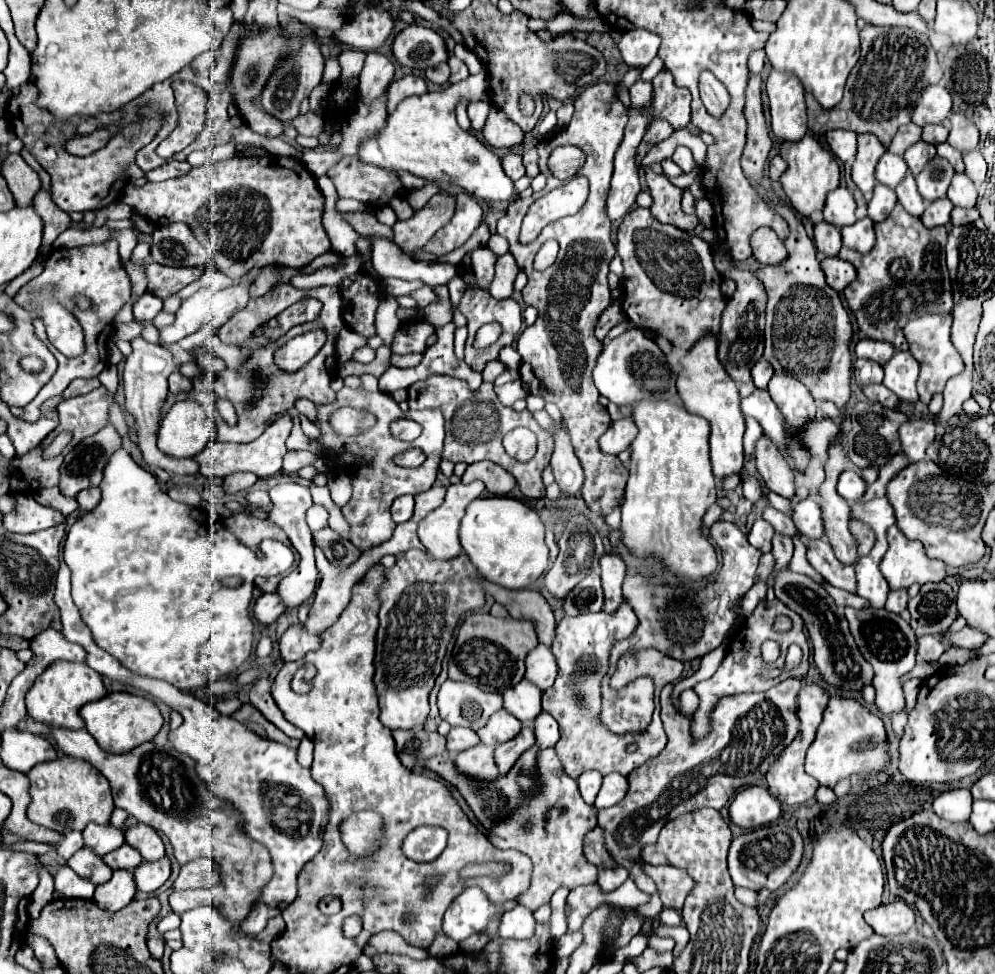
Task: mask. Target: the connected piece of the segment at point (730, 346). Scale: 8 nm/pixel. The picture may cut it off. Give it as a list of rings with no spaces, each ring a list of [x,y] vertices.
[[[720,256],[718,270],[736,282],[736,292],[728,298],[722,312],[722,326],[718,334],[718,358],[732,380],[750,382],[752,366],[762,358],[764,352],[764,310],[766,310],[766,290],[762,282],[750,270],[736,270],[732,260]]]

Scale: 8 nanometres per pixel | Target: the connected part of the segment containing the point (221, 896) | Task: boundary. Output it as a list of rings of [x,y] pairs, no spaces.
[[[52,728],[52,734],[66,756],[86,760],[110,780],[116,808],[126,810],[138,822],[144,822],[146,826],[152,826],[168,836],[180,866],[200,856],[214,858],[220,864],[222,882],[212,888],[216,896],[212,906],[232,924],[246,918],[250,904],[270,880],[270,852],[266,846],[246,838],[246,834],[238,830],[240,814],[228,802],[214,798],[206,786],[202,786],[202,780],[194,770],[194,762],[186,758],[186,754],[178,754],[168,746],[156,746],[154,742],[146,742],[126,754],[108,754],[84,728]]]

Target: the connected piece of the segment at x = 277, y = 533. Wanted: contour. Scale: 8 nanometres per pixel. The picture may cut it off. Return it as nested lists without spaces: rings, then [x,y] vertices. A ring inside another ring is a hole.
[[[238,512],[238,514],[232,514],[230,518],[226,518],[224,526],[242,544],[246,544],[250,548],[256,548],[256,544],[260,544],[260,540],[264,540],[264,538],[276,538],[276,540],[282,540],[284,544],[290,546],[284,530],[278,524],[270,522],[270,518],[252,518],[252,516]]]

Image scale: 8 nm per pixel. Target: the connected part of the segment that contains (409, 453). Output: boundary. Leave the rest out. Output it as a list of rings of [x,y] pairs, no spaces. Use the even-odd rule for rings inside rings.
[[[412,448],[400,453],[396,458],[396,464],[401,467],[417,468],[426,460],[426,455],[419,448]]]

